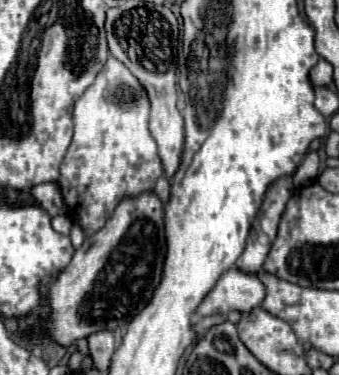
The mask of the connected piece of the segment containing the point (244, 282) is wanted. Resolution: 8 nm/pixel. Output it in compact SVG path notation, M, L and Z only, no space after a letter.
M229 268L221 274L217 284L211 292L203 298L197 308L199 316L211 314L227 314L231 310L249 312L251 308L259 306L265 296L265 286L257 276L249 276L239 268Z

